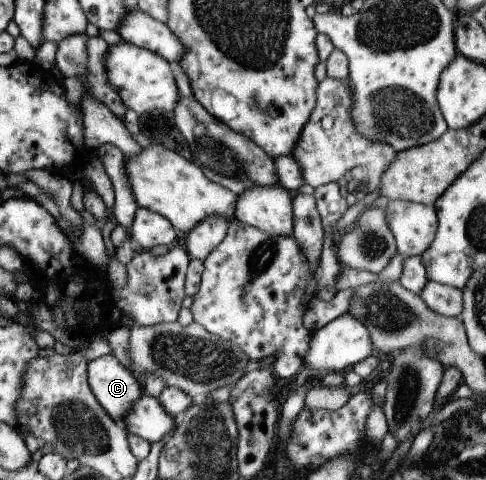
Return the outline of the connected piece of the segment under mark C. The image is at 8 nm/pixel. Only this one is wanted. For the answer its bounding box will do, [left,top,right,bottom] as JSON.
[87,353,145,425]

